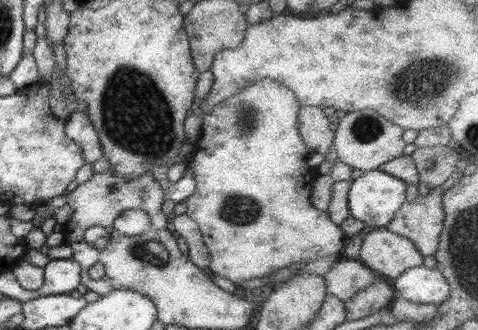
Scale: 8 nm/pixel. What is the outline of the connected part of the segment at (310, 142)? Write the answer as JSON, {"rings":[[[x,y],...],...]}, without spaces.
{"rings":[[[300,106],[297,115],[297,131],[308,152],[323,154],[323,160],[332,146],[334,134],[329,130],[329,121],[321,107]]]}

